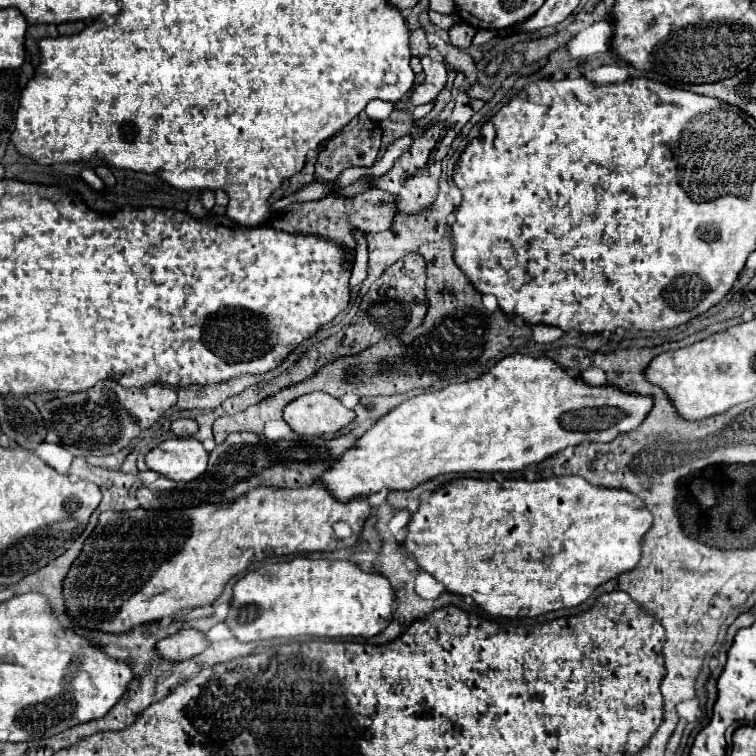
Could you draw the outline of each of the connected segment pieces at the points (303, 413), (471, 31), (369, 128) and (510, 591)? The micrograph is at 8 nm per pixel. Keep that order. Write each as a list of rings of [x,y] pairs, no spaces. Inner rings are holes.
[[[327,392],[303,394],[283,410],[283,420],[299,436],[335,434],[353,418],[355,414]]]
[[[457,24],[457,26],[453,26],[451,30],[449,30],[449,38],[451,38],[451,44],[453,46],[457,46],[457,48],[469,48],[471,46],[471,42],[473,42],[473,38],[475,38],[475,28],[473,26],[469,26],[469,24]]]
[[[357,122],[335,134],[319,152],[315,172],[325,180],[335,180],[351,166],[373,166],[381,146],[377,122]]]
[[[551,476],[543,480],[530,481],[526,479],[507,479],[503,484],[495,480],[475,480],[475,478],[459,478],[453,484],[447,484],[443,490],[427,494],[421,498],[419,510],[411,514],[409,522],[409,534],[405,540],[405,546],[415,554],[419,568],[429,572],[435,580],[445,584],[449,592],[455,592],[459,596],[471,596],[489,616],[503,616],[503,618],[517,618],[517,616],[537,616],[551,610],[561,608],[573,608],[579,606],[583,600],[587,600],[593,590],[607,580],[633,570],[639,564],[641,552],[643,552],[643,538],[647,530],[653,526],[653,516],[647,510],[645,502],[627,490],[611,490],[607,486],[591,486],[585,478],[579,476]]]

